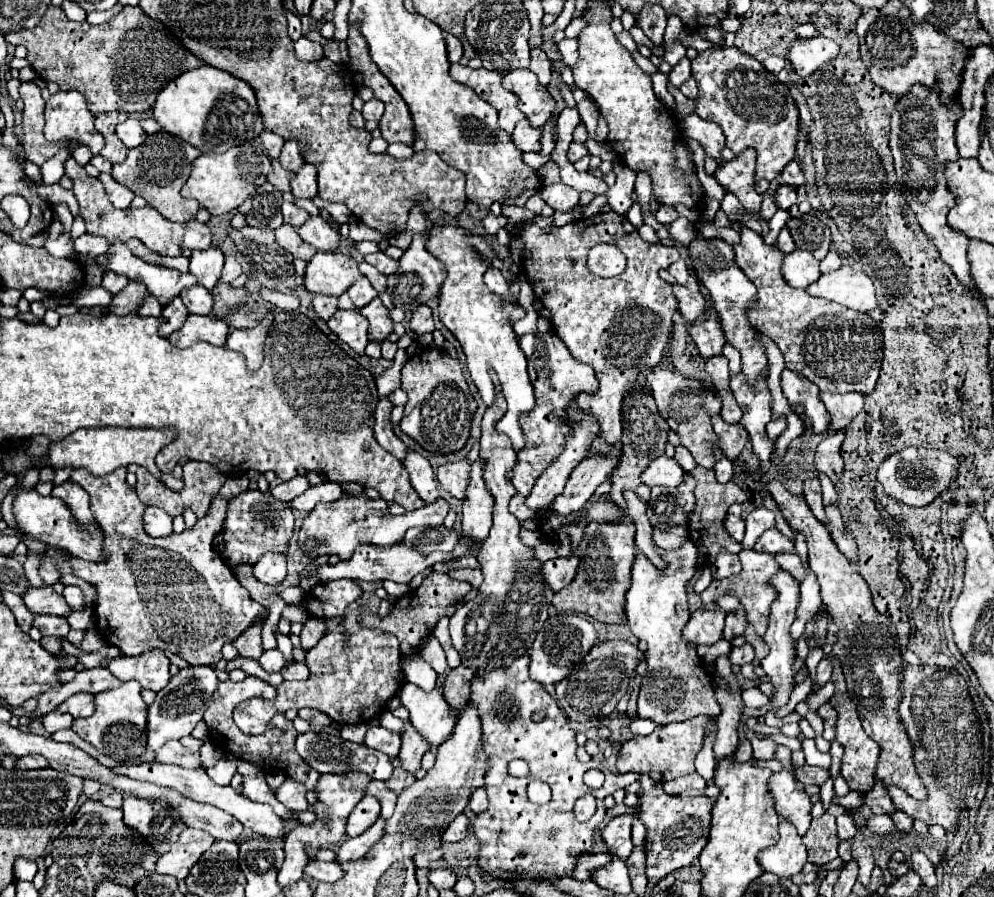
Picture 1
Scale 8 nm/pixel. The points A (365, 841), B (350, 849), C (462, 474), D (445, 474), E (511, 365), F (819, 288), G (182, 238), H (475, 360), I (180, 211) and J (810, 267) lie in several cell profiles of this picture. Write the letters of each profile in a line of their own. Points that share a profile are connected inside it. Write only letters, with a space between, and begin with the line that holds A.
A B
C D
E H
F
G
I
J

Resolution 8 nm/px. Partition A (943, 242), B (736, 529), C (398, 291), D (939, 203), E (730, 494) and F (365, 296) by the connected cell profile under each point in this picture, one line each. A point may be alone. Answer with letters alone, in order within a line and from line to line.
A D
B
C
E
F

